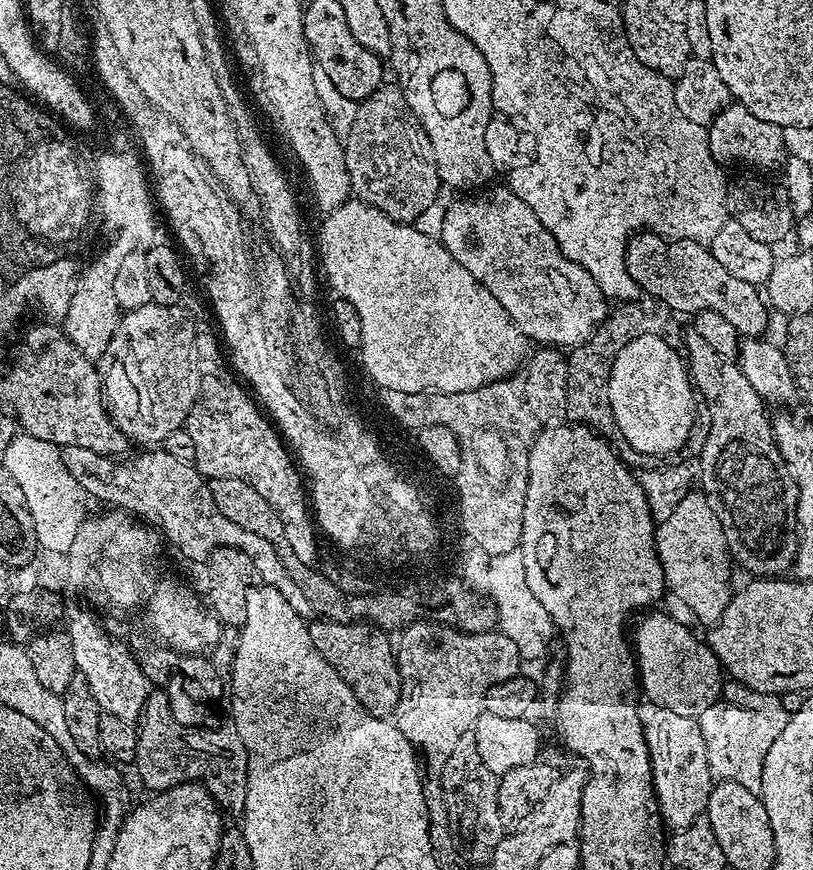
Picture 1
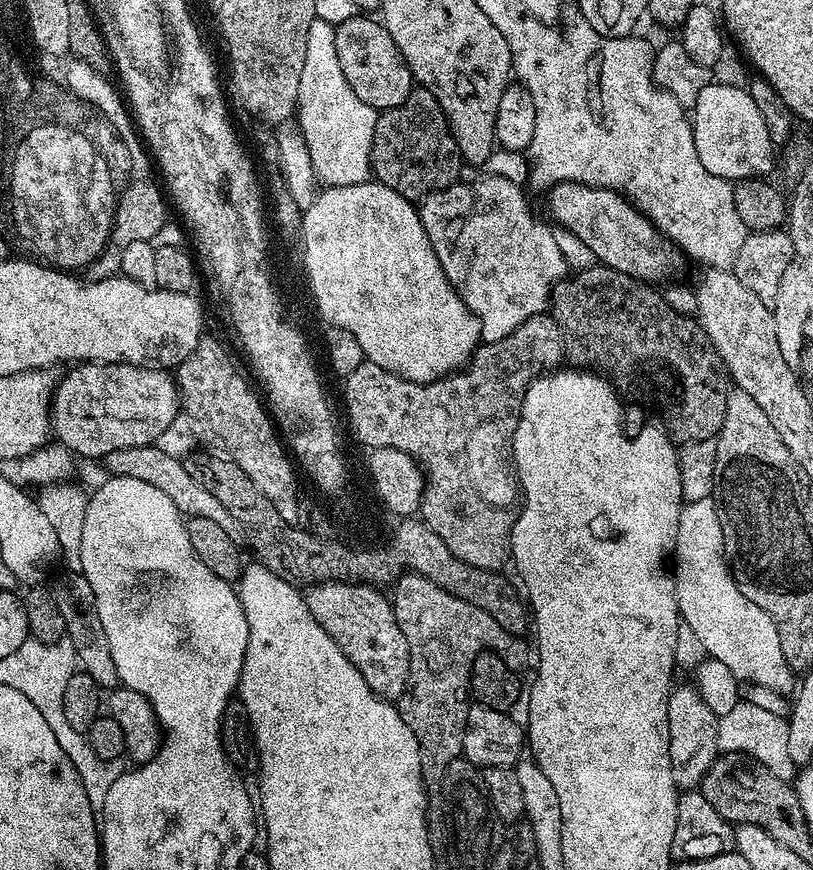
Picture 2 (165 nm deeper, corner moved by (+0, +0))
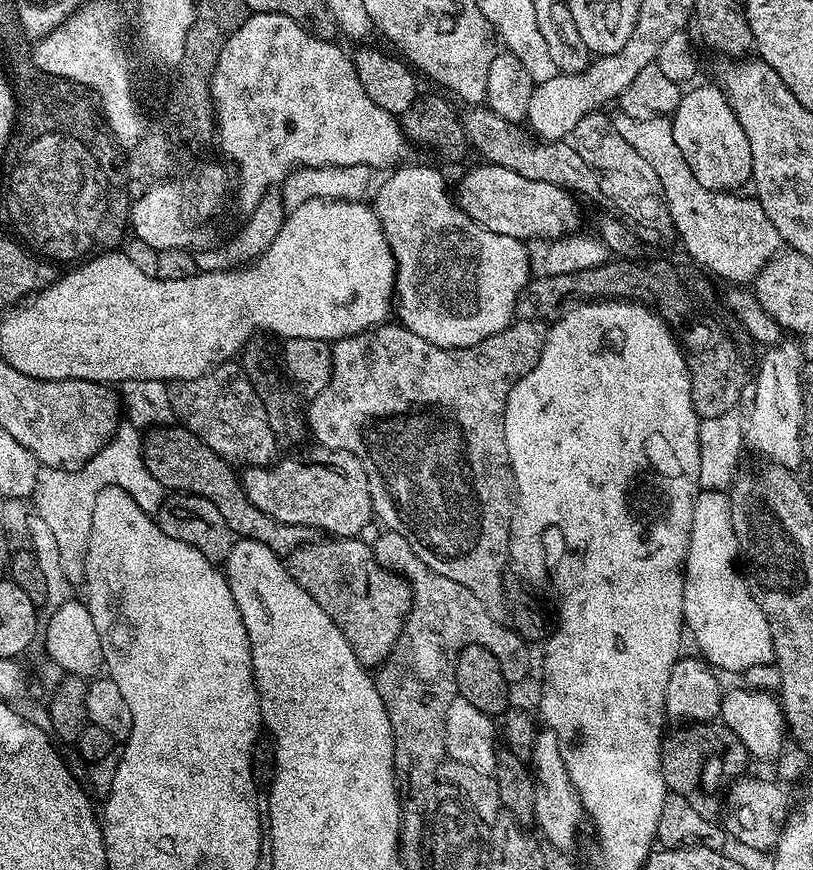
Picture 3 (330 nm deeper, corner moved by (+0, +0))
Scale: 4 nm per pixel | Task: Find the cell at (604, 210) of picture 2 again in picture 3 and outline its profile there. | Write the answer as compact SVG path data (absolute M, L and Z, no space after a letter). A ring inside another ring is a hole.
M478 164L457 182L456 188L454 184L454 199L467 216L488 230L494 230L494 234L506 234L525 242L541 236L544 242L551 242L579 229L576 227L580 224L580 200L572 192L549 182L524 178L505 166Z

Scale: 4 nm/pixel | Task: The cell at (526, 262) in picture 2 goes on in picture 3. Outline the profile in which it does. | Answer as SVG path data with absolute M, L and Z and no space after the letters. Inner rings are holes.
M412 163L389 171L388 181L379 185L374 196L376 217L384 228L392 257L396 259L394 292L398 297L398 312L400 308L399 323L434 346L474 346L513 323L518 294L534 272L528 261L529 245L513 236L494 234L494 230L488 230L467 216L450 195L449 185L448 188L444 185L444 176L438 169Z

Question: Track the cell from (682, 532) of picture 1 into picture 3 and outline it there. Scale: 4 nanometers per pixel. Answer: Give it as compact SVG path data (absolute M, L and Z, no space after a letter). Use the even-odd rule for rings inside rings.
M700 491L694 502L690 546L684 559L684 622L700 647L699 655L721 673L744 672L759 664L771 665L774 660L770 626L738 567L739 550L729 493Z

